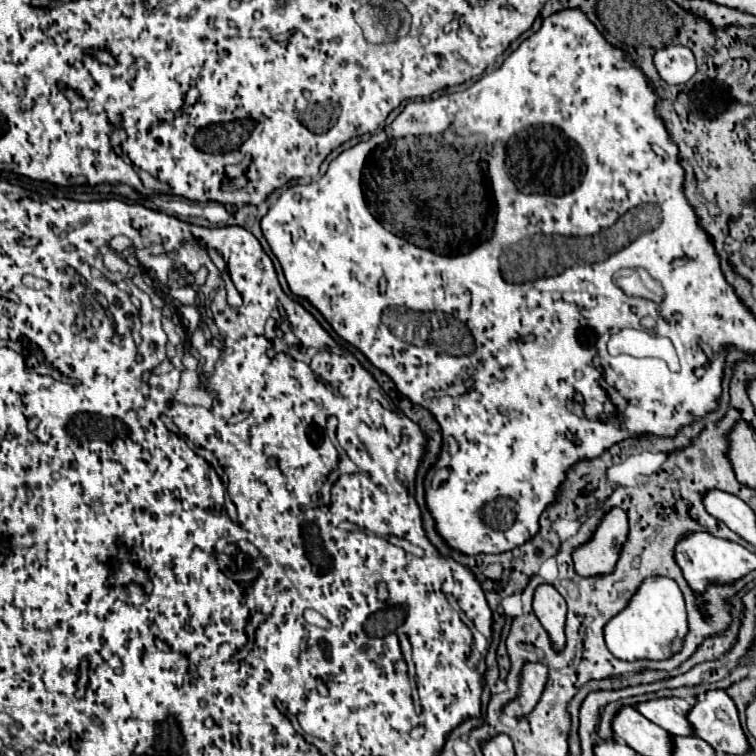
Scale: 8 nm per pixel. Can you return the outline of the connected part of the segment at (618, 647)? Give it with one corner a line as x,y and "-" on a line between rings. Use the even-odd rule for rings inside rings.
655,577
645,581
645,585
641,585
641,589
633,595
633,601
629,601
625,611
613,617
609,625
605,625
607,649
621,661
669,659
683,649
687,633
689,625
687,625
683,595
677,583
667,577

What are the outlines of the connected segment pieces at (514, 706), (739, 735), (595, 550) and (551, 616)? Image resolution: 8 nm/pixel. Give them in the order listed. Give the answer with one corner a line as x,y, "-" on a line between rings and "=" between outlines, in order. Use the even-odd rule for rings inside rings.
527,663
523,667
523,675
521,675
521,693
515,701
511,701
505,707
505,715
511,715
515,719
527,717
535,705
539,703
545,685
547,685
547,677
549,677
549,669
541,663
=
707,691
689,713
697,737
709,741
723,755
749,753
749,741
741,727
737,707
725,691
=
615,507
605,515
603,523
585,545
573,553
575,571
581,577
601,577
613,573
623,543
629,535
629,521
623,509
=
539,585
535,591
533,609
551,639
553,651
561,653
565,649
565,599
557,593
557,589
553,589
553,585

